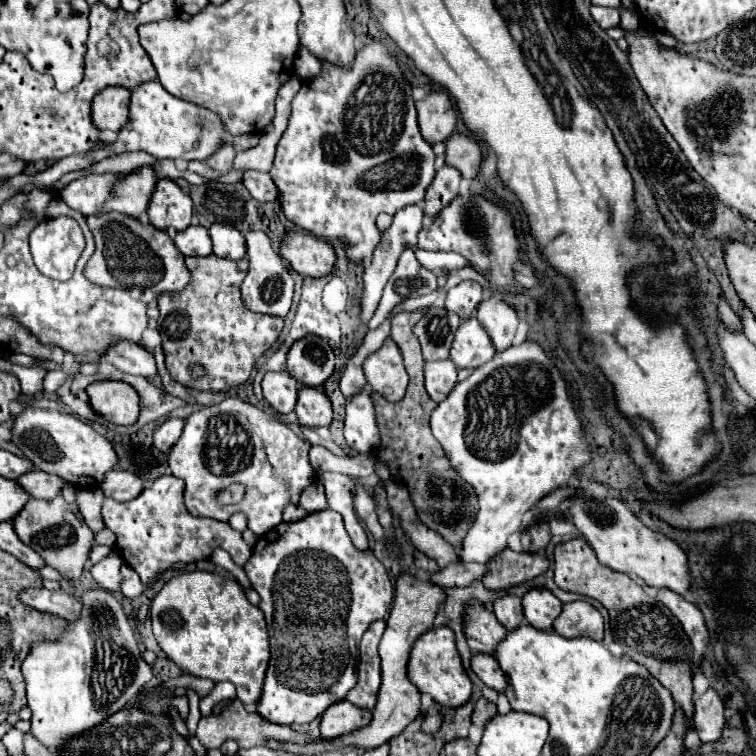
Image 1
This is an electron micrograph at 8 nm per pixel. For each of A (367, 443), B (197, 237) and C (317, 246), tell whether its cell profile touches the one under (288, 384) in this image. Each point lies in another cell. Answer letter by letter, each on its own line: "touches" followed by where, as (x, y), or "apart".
A: apart
B: apart
C: apart

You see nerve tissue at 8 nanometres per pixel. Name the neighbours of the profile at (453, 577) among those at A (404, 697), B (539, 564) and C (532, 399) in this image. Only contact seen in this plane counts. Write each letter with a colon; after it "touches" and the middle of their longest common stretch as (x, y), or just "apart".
A: touches (435, 584)
B: touches (485, 572)
C: touches (471, 562)

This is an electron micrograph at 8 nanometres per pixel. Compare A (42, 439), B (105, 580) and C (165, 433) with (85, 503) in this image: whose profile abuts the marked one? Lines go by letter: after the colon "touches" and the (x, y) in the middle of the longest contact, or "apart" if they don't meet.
A: touches (87, 486)
B: apart
C: apart

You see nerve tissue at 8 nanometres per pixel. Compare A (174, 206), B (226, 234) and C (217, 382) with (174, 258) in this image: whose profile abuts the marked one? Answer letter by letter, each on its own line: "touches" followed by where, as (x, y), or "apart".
A: touches (157, 227)
B: apart
C: touches (186, 285)

